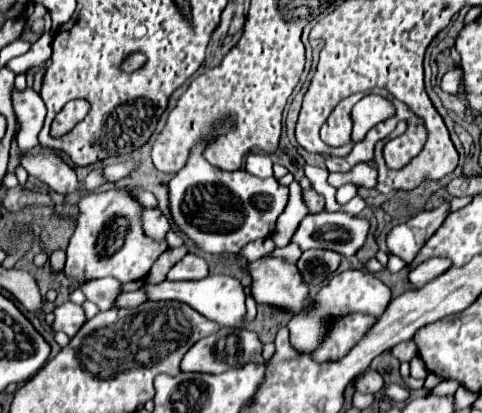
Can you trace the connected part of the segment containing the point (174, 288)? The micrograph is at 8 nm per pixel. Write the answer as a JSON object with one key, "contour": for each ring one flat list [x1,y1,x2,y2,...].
{"contour":[[209,275,199,281,161,281,161,283,145,283,141,287,151,301,185,301,193,305,193,309,201,311,207,319,217,321,221,327,243,327,245,325,245,291,243,285,229,275]]}

